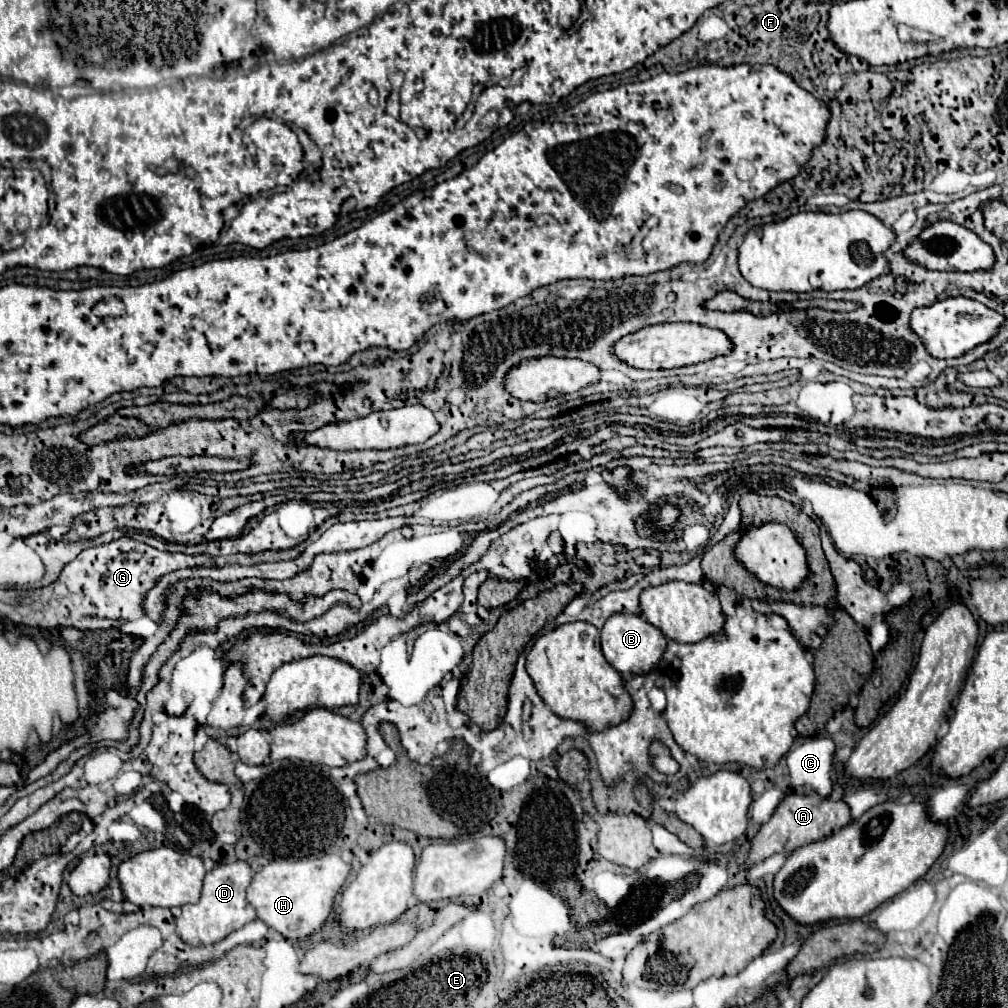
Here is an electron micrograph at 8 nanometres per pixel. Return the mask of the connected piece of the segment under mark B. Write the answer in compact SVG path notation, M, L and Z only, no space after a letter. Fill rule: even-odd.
M614 614L602 626L602 652L606 660L622 674L640 674L652 670L666 648L666 636L640 614Z

